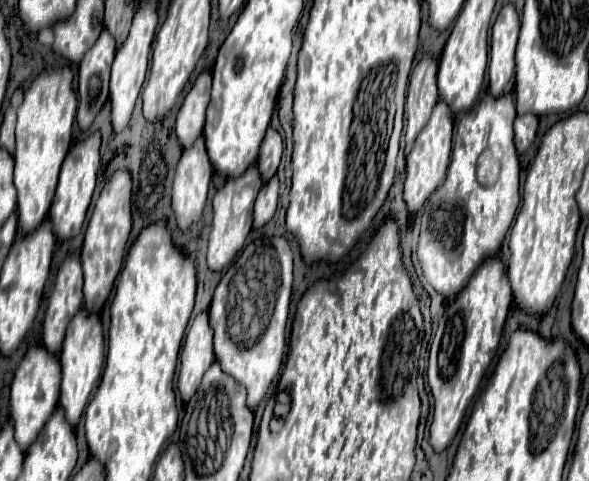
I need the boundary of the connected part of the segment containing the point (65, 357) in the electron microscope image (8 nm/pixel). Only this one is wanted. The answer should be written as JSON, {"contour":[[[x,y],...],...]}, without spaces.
{"contour":[[[81,309],[69,323],[67,327],[67,335],[63,341],[63,349],[61,349],[61,367],[63,367],[63,383],[61,383],[61,401],[59,405],[65,411],[67,423],[69,425],[77,425],[87,403],[89,403],[89,395],[97,383],[97,379],[101,377],[105,365],[105,343],[103,343],[103,329],[101,329],[101,321],[97,315],[87,313],[85,309]]]}

